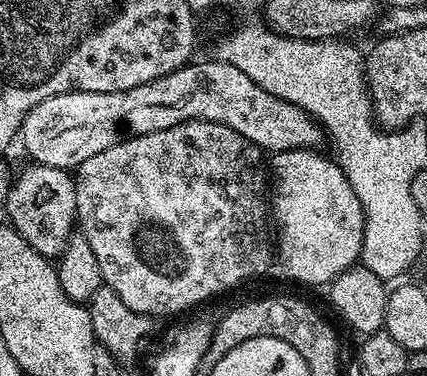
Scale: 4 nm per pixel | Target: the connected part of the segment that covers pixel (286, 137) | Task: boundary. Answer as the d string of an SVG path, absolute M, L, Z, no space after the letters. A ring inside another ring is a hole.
M216 60L197 61L190 61L188 66L180 66L167 76L156 78L147 84L139 84L135 88L127 88L123 92L70 90L67 94L51 96L31 108L28 116L21 121L19 142L25 145L25 150L33 157L30 159L34 163L68 171L81 166L83 160L95 156L95 152L103 152L103 148L111 148L111 144L119 144L124 138L132 138L134 134L163 132L163 128L171 128L175 124L190 122L196 118L223 124L239 132L239 136L251 140L265 152L320 147L323 131L307 111L287 100L271 96L271 92L263 92L263 88L259 88L255 80L251 80L251 76L243 76L243 72L239 72L239 68L231 64Z

